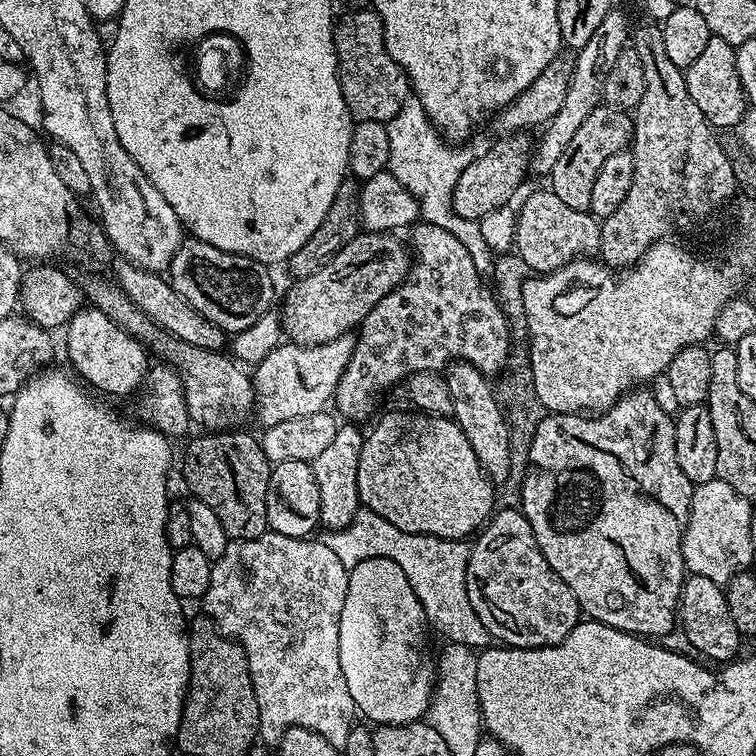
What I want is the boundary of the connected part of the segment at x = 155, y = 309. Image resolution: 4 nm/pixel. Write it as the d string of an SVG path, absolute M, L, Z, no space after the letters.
M123 258L117 261L112 268L113 274L111 273L114 282L128 295L130 302L139 306L157 326L166 329L175 340L181 340L190 346L198 346L211 352L219 352L225 347L223 345L226 340L225 332L214 326L214 322L210 322L205 316L198 314L198 310L194 310L194 306L190 306L190 302L186 302L182 294L175 292L171 283L163 275L148 272Z

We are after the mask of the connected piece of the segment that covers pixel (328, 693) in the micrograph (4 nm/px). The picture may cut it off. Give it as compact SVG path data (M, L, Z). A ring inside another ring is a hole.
M268 530L264 535L253 540L233 540L226 546L226 554L214 561L210 574L210 586L202 597L203 611L216 623L223 636L237 640L244 648L244 653L250 666L250 678L254 686L254 694L258 698L260 707L259 739L265 745L279 745L284 731L288 728L305 728L314 730L314 734L322 734L326 742L330 742L338 749L343 749L346 738L350 735L353 724L357 723L358 713L354 698L350 698L350 690L346 690L346 678L342 678L342 662L338 658L338 626L342 622L342 606L346 606L346 590L348 589L348 574L350 569L342 566L338 554L330 550L330 546L317 538L286 538L282 534Z

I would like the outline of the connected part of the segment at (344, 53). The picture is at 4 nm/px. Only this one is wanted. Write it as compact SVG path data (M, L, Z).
M368 6L358 9L357 12L346 13L341 20L339 17L335 21L332 37L338 58L342 98L346 98L346 106L353 121L387 122L392 120L394 114L398 114L398 110L402 110L404 103L410 99L410 85L408 76L400 70L400 67L394 62L394 58L390 58L390 54L386 50L386 38L378 13Z

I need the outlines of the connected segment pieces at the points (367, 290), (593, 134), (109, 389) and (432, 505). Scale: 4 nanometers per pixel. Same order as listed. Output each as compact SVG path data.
M362 230L322 270L316 271L309 276L301 276L295 281L296 285L284 296L284 309L279 309L278 315L282 325L282 332L293 344L305 344L306 346L318 346L322 342L332 342L334 338L349 335L353 330L359 329L361 322L394 290L404 277L408 275L410 267L410 252L399 240L399 235L387 232L369 232Z
M601 106L592 111L590 118L578 126L574 138L566 146L562 158L554 165L550 173L550 191L558 194L566 206L574 206L574 210L590 209L590 190L594 190L594 178L598 178L598 169L602 162L610 158L610 154L625 151L632 143L633 117L627 111L611 106Z
M83 306L68 321L66 332L68 360L76 367L75 375L91 385L97 393L105 392L100 393L105 397L128 396L132 391L133 395L143 385L150 367L149 353L140 341L126 334L126 330L122 330L114 322L110 322L110 318L102 314L102 310Z
M416 410L407 411L386 413L373 426L372 433L368 432L363 437L357 474L360 504L390 520L403 532L419 532L421 536L437 536L443 540L464 540L468 535L471 537L477 530L483 529L493 515L492 481L488 479L478 458L474 458L474 446L470 446L466 434L456 425L455 419L425 415Z

